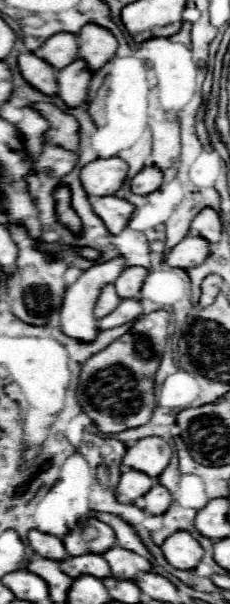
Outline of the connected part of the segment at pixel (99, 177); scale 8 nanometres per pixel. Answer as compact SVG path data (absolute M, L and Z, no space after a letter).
M109 157L109 159L95 159L87 163L81 169L81 181L87 195L115 195L125 177L127 177L129 165L121 157Z

